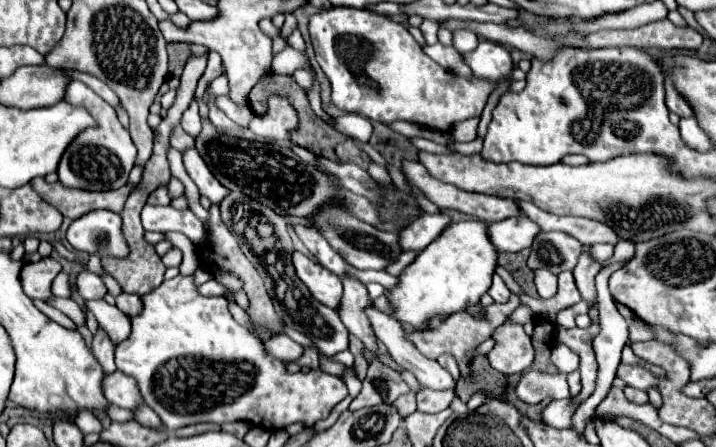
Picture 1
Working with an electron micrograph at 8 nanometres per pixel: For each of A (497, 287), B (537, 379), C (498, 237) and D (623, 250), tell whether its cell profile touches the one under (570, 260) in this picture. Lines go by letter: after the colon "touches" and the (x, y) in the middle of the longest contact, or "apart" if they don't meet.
A: apart
B: apart
C: touches (534, 239)
D: apart

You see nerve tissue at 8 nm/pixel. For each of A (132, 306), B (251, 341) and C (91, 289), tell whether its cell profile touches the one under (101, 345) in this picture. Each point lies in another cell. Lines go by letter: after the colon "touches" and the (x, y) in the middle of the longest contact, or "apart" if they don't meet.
A: apart
B: touches (114, 357)
C: apart

